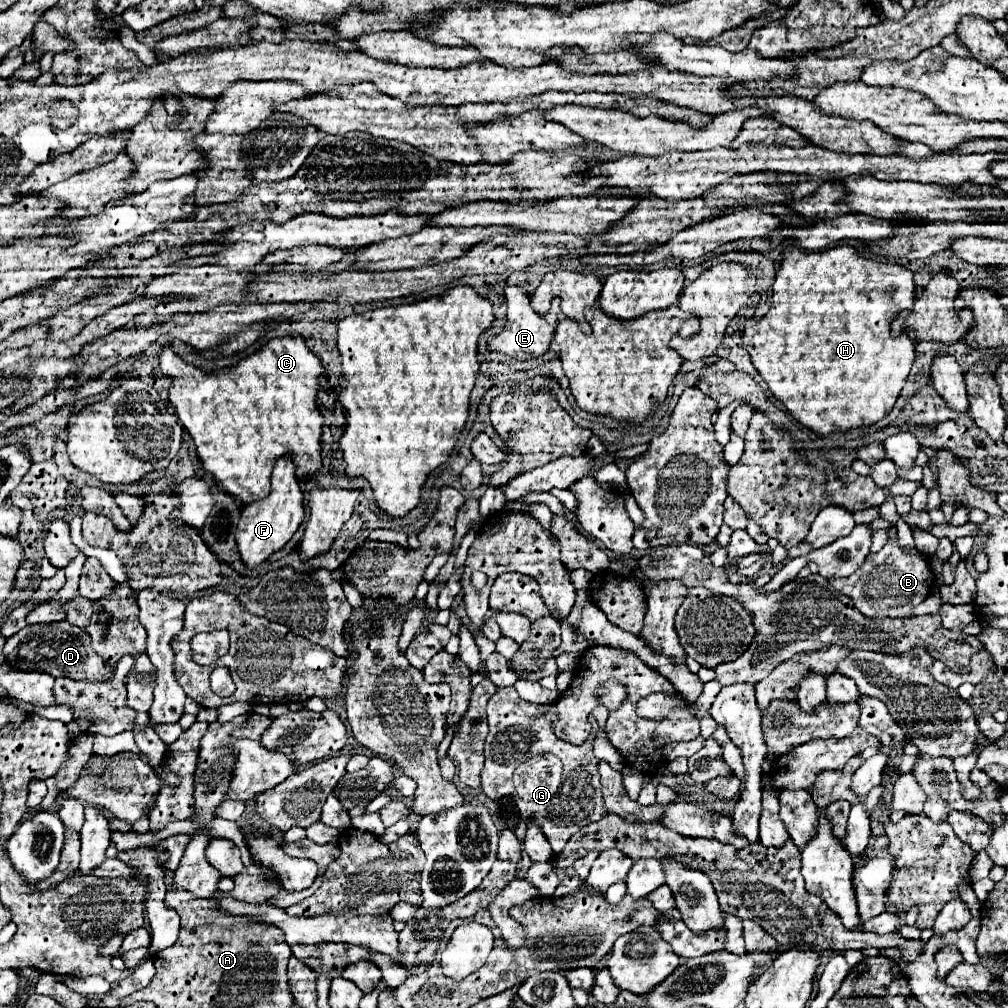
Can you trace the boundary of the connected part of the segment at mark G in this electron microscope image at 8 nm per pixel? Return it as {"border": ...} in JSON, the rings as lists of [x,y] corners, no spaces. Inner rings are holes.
{"border":[[[502,687],[492,695],[492,699],[488,701],[488,707],[486,707],[490,733],[484,743],[486,765],[482,769],[482,791],[490,799],[510,797],[516,803],[520,819],[522,819],[514,827],[518,841],[524,841],[526,821],[530,819],[530,821],[536,821],[540,831],[552,843],[554,853],[560,855],[564,849],[564,843],[574,833],[578,833],[582,827],[602,819],[606,815],[606,809],[602,803],[602,787],[600,787],[600,777],[598,777],[598,769],[596,769],[598,759],[592,753],[594,733],[586,743],[582,743],[578,747],[570,745],[566,741],[560,741],[552,733],[552,721],[556,719],[556,713],[552,713],[552,709],[554,709],[552,705],[532,705],[528,701],[522,701],[514,687]]]}

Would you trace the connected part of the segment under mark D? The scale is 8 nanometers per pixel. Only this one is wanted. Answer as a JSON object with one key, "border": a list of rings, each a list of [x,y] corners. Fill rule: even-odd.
{"border":[[[68,621],[26,625],[22,631],[6,639],[4,657],[6,663],[18,671],[40,671],[52,677],[70,677],[70,679],[92,681],[92,683],[108,681],[114,673],[114,669],[106,665],[98,653],[94,653],[90,645],[90,635],[84,629],[70,625]]]}

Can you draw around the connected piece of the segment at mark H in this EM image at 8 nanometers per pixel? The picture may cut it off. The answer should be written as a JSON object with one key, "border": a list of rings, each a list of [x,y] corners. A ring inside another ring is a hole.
{"border":[[[846,245],[820,253],[804,253],[800,249],[786,251],[774,279],[770,311],[762,319],[746,321],[742,345],[774,397],[782,401],[804,427],[820,437],[836,431],[870,427],[892,411],[910,375],[914,343],[906,333],[892,339],[890,323],[902,311],[912,311],[914,289],[912,273],[906,267],[860,257],[856,249]]]}

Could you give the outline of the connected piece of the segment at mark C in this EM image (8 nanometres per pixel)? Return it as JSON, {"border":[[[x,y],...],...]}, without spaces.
{"border":[[[282,337],[266,343],[258,353],[242,359],[236,367],[220,373],[206,375],[198,367],[186,365],[170,347],[160,353],[162,373],[170,373],[170,405],[174,407],[184,429],[192,435],[202,467],[222,485],[224,493],[232,495],[242,505],[254,503],[268,497],[270,473],[274,463],[290,455],[296,465],[296,477],[300,481],[314,479],[322,467],[320,459],[320,435],[322,435],[322,413],[318,405],[318,379],[326,375],[320,359],[306,347],[302,337]]]}

